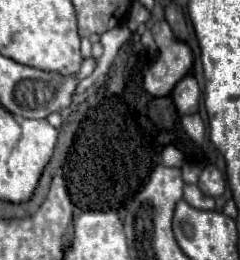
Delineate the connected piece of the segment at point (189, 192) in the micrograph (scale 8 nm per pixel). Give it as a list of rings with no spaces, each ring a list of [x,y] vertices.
[[[184,185],[184,201],[196,209],[214,209],[214,199],[204,195],[198,185]]]

